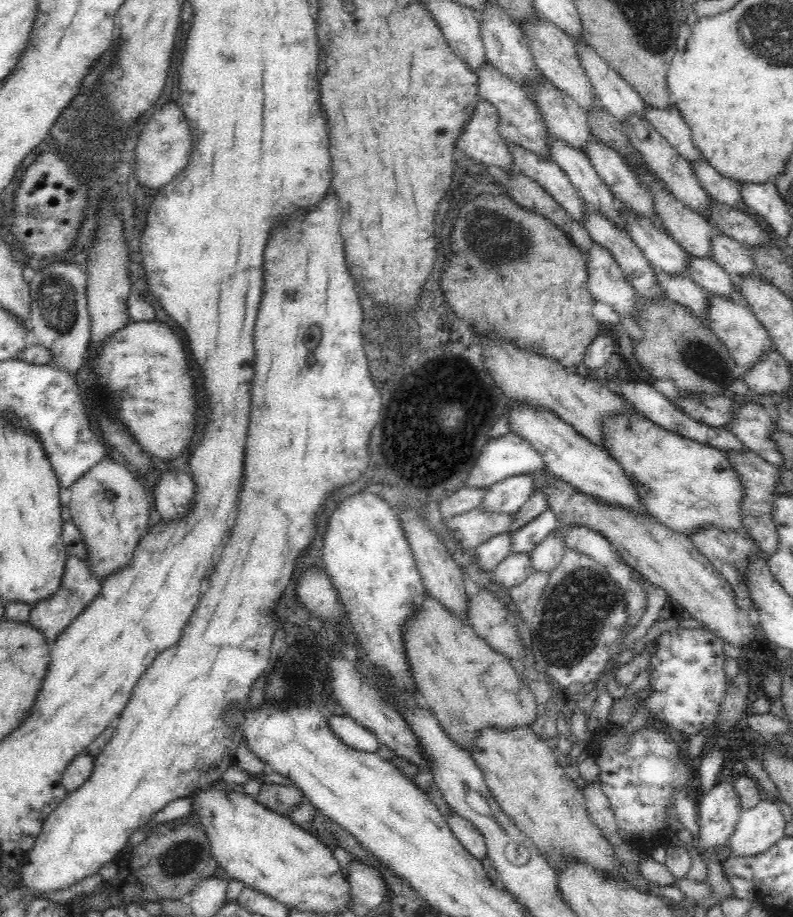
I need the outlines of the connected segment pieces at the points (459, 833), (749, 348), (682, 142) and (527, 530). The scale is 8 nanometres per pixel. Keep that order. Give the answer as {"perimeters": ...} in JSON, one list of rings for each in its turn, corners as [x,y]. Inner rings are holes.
{"perimeters":[[[[454,812],[446,819],[453,835],[462,843],[466,851],[482,862],[487,857],[487,846],[483,834],[470,821]]],[[[710,295],[708,317],[712,321],[709,328],[730,351],[740,373],[751,369],[768,353],[777,351],[768,331],[757,320],[752,310],[738,299],[734,301],[734,299]]],[[[646,105],[644,118],[654,129],[666,138],[678,154],[693,164],[703,158],[691,137],[691,128],[683,120],[681,113],[673,105],[670,110],[657,110]]],[[[548,506],[537,518],[512,532],[512,553],[530,553],[557,528],[558,516]]]]}

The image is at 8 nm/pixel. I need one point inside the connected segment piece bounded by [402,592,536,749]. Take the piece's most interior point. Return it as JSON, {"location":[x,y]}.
{"location":[467,686]}

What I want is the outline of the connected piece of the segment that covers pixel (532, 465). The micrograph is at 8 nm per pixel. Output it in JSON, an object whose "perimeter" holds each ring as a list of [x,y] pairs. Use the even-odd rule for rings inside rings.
{"perimeter":[[[510,432],[506,436],[490,440],[482,448],[480,458],[476,460],[474,468],[467,474],[465,486],[484,488],[484,486],[492,486],[492,484],[514,475],[541,473],[542,471],[546,471],[542,455],[523,436]]]}

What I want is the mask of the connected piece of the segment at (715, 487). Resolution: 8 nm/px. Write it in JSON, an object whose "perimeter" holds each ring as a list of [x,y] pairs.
{"perimeter":[[[637,411],[629,415],[620,413],[608,417],[602,426],[607,450],[634,483],[640,502],[648,514],[656,518],[663,526],[688,538],[692,538],[692,534],[700,530],[710,530],[710,528],[723,532],[728,530],[742,532],[750,537],[750,531],[744,527],[741,512],[743,484],[736,469],[732,468],[726,451],[684,438],[674,431],[667,431]]]}

